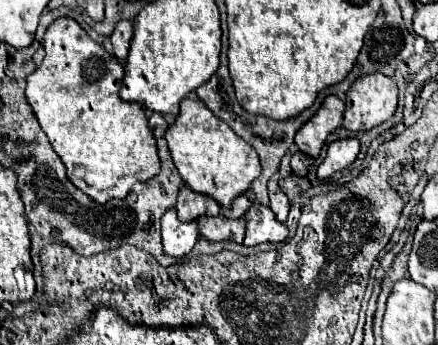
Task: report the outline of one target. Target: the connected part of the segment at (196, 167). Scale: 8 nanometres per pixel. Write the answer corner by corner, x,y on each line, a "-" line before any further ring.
184,98
182,100
180,114
178,114
176,122
170,124
168,130
166,130
166,140
168,140
168,148
170,148
170,154
172,154
174,166
180,172
182,180
192,190
212,196
224,208
230,206
230,202
236,198
236,194
246,192
250,188
250,184
262,172
258,154
248,146
248,142
244,142
238,134
234,134
234,130
230,130
230,126
226,122
222,122
216,114
212,114
212,110
208,110
208,106
202,100
198,100
198,98

